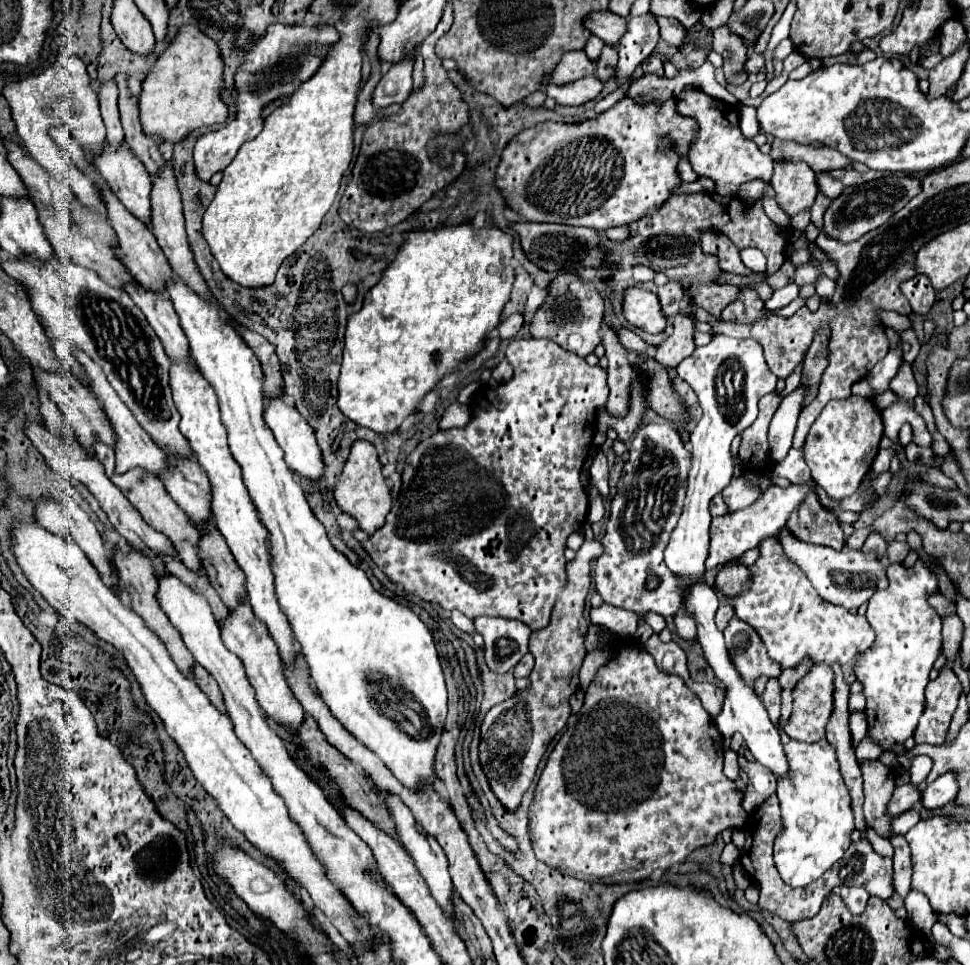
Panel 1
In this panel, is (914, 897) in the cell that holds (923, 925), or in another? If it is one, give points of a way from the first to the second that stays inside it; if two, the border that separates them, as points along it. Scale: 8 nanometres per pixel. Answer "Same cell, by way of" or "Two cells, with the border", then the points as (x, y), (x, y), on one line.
Same cell, by way of (922, 912)

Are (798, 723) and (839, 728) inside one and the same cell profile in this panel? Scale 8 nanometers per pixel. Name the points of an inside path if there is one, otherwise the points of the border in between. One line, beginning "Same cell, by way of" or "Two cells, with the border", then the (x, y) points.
Two cells, with the border (826, 739), (826, 727), (828, 726), (829, 720), (832, 718), (834, 712), (834, 693), (836, 686), (835, 675), (832, 667)

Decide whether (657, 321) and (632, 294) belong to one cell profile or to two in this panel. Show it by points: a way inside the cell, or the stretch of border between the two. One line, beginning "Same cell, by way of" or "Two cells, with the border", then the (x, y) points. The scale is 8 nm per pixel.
Same cell, by way of (637, 308)

